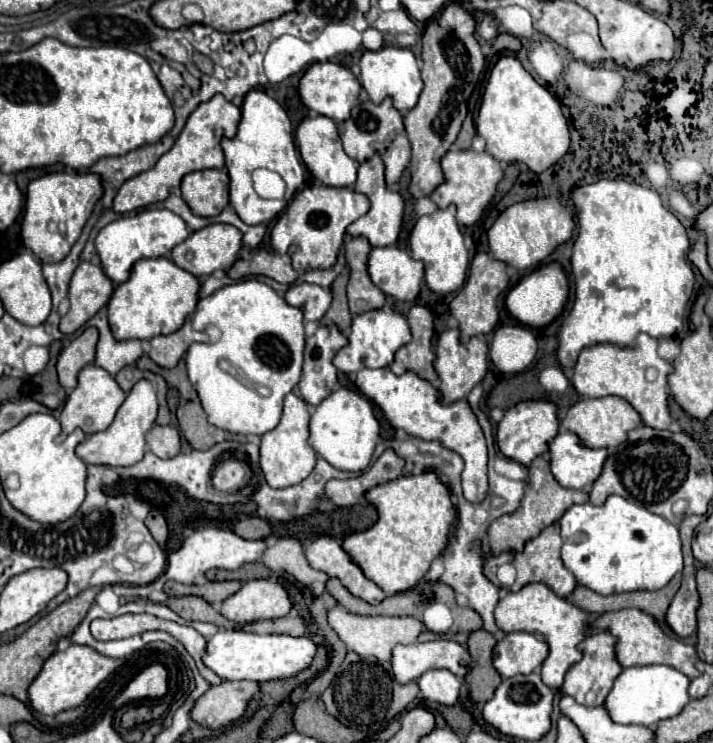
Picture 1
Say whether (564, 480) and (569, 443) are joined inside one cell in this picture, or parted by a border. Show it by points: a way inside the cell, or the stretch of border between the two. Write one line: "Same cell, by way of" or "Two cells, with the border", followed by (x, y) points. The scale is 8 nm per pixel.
Same cell, by way of (556, 462)

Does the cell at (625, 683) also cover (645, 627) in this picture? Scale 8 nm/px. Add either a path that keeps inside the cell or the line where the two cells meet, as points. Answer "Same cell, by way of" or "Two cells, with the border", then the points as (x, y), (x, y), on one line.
Two cells, with the border (623, 668), (664, 664), (678, 669), (678, 671), (687, 675), (691, 680)

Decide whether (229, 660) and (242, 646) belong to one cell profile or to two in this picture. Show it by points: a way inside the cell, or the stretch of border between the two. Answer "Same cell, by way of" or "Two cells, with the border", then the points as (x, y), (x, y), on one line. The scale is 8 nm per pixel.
Same cell, by way of (237, 655)

